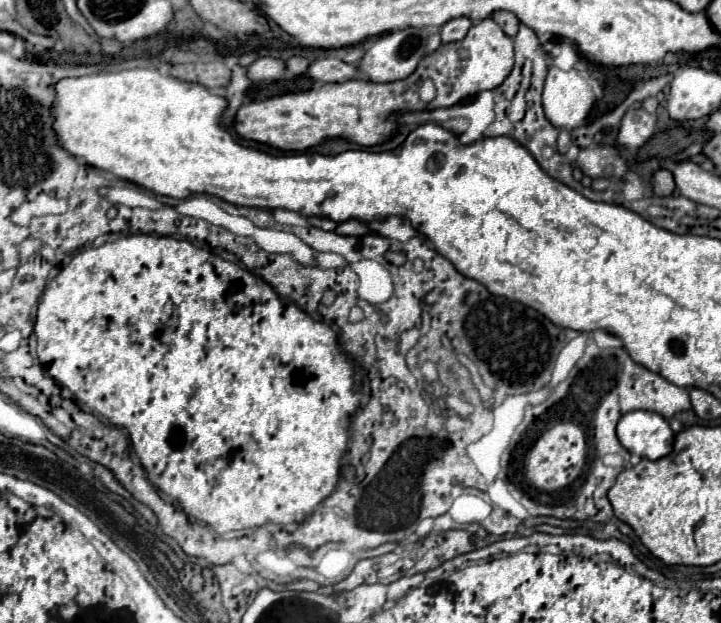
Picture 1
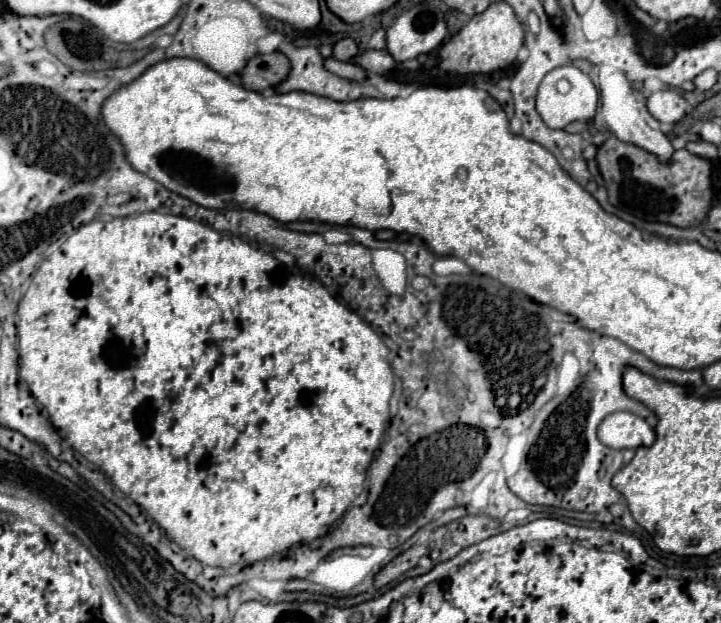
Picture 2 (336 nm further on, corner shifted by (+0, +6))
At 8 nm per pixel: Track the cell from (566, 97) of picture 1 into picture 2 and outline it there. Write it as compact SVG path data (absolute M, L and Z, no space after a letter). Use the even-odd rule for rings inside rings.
M565 64L551 70L543 78L537 92L537 112L549 128L565 128L569 122L575 122L575 120L581 120L581 122L591 120L597 110L597 100L599 100L599 92L591 82L591 78L585 72L581 72L577 66Z

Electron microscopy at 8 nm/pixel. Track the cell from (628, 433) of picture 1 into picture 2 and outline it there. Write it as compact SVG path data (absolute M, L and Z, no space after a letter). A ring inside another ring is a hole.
M613 412L609 414L599 430L599 440L613 450L651 446L655 442L655 430L633 412Z

